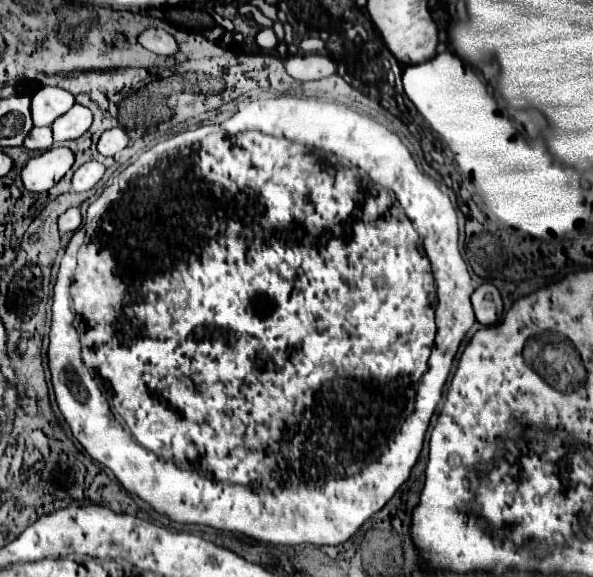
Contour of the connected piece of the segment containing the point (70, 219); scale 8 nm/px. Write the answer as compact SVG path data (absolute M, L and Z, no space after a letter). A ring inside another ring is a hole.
M71 207L67 209L61 217L59 217L59 231L67 233L67 231L75 231L81 225L81 211L79 207Z

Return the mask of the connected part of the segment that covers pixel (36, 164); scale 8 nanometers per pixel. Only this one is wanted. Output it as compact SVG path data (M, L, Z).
M53 147L31 157L21 171L25 189L33 193L49 191L71 169L73 161L75 155L69 147Z

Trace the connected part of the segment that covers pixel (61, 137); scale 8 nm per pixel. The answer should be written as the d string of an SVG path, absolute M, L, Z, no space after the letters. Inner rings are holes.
M77 103L69 113L61 115L59 119L53 121L53 125L51 125L53 139L55 139L55 143L65 143L65 141L77 139L91 127L91 123L93 123L93 113L89 111L89 107Z

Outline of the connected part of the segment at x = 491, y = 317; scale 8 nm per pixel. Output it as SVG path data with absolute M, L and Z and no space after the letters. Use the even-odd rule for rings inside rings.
M491 283L479 285L471 295L471 303L473 303L473 309L475 309L475 317L481 325L497 323L501 313L503 313L501 295L499 295L497 287L491 285Z

